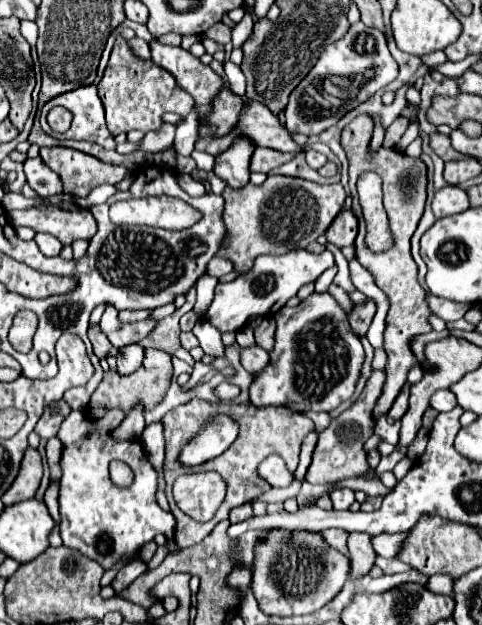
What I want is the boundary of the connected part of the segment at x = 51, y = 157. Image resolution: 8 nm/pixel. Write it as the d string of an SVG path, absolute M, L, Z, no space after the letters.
M64 146L40 148L40 158L60 176L64 192L80 198L100 184L118 184L128 172L124 166L104 164L94 156Z

